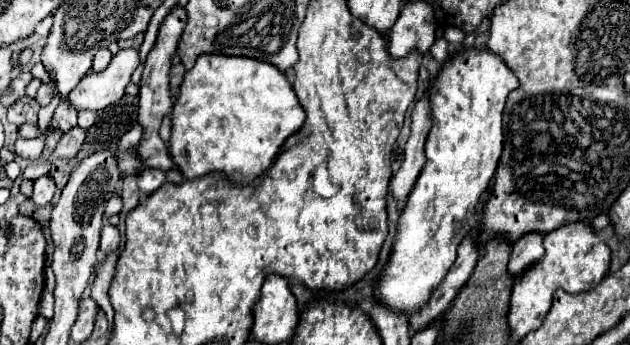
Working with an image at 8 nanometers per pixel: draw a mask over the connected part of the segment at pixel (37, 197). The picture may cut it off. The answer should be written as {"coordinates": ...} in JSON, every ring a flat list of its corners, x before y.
{"coordinates":[[38,177,34,179,34,193,32,193,32,201,36,205,48,205,52,201,52,195,54,195,54,181,52,177]]}

